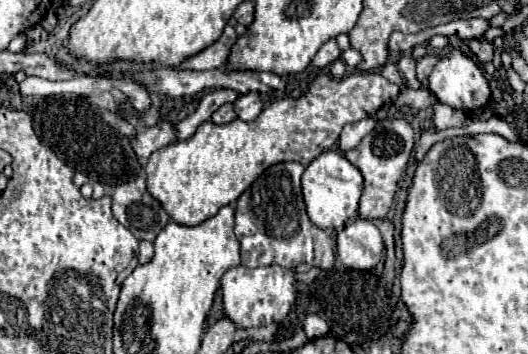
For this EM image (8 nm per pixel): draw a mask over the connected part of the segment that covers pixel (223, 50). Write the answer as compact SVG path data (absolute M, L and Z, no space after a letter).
M231 25L225 27L223 35L211 43L209 47L205 47L203 51L199 51L197 55L187 57L183 63L179 63L175 69L193 69L193 71L209 71L209 69L221 69L225 65L225 59L231 51L231 45L235 43L237 33Z

